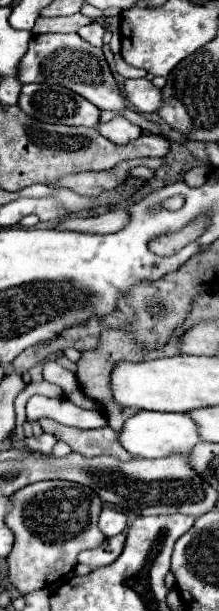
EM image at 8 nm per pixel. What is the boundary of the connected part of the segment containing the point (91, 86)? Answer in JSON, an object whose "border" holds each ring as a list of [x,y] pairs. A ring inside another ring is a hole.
{"border":[[[49,33],[49,35],[33,35],[29,41],[29,51],[23,55],[17,71],[17,79],[25,83],[53,83],[63,85],[87,101],[91,101],[99,109],[125,109],[127,103],[123,99],[121,89],[117,87],[113,73],[103,57],[99,47],[93,47],[77,33]]]}

